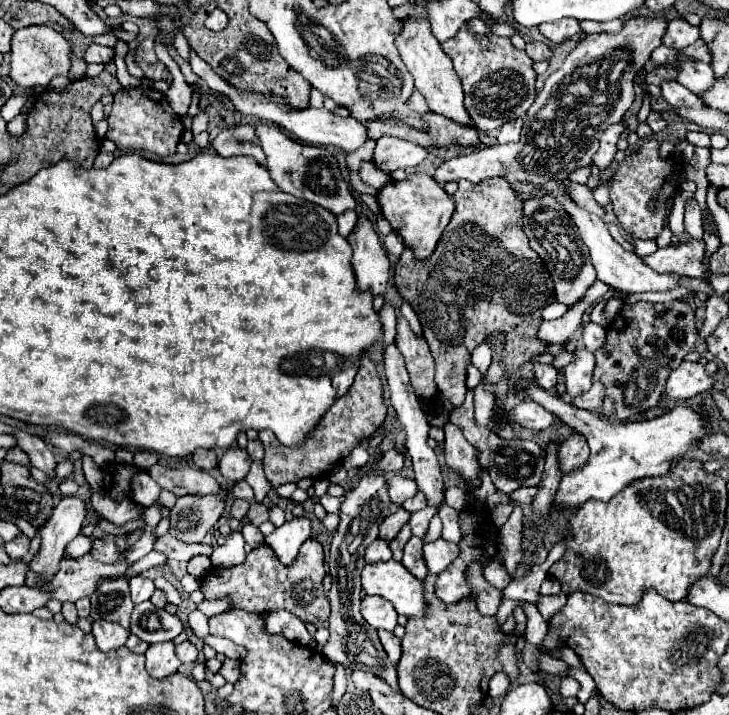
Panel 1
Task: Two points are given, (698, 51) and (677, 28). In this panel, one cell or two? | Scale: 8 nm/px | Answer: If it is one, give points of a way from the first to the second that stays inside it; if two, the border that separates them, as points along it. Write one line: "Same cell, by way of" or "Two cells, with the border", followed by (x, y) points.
Two cells, with the border (680, 51), (684, 50), (686, 47), (689, 47), (692, 43), (695, 43), (697, 40), (699, 40)

